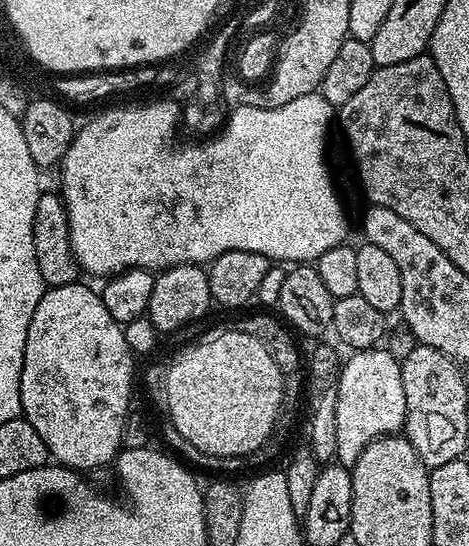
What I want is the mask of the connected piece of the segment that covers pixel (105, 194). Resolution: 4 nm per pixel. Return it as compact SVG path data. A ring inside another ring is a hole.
M319 91L302 94L302 98L294 98L294 102L286 102L286 106L277 108L259 108L258 106L239 105L238 111L227 113L226 123L220 133L212 140L204 140L200 144L179 144L176 141L176 123L181 123L181 105L171 98L152 100L149 104L140 104L137 108L112 108L101 116L96 116L84 129L77 131L72 137L62 161L64 168L64 192L62 199L68 211L68 229L70 230L70 246L77 265L84 268L92 276L107 278L127 268L147 268L163 270L179 264L207 265L214 258L226 254L230 250L254 250L254 254L262 254L270 262L315 262L319 256L326 254L334 246L345 243L348 237L348 216L332 189L332 180L328 177L328 168L324 165L324 139L328 136L328 127L334 124L334 109L322 98Z

